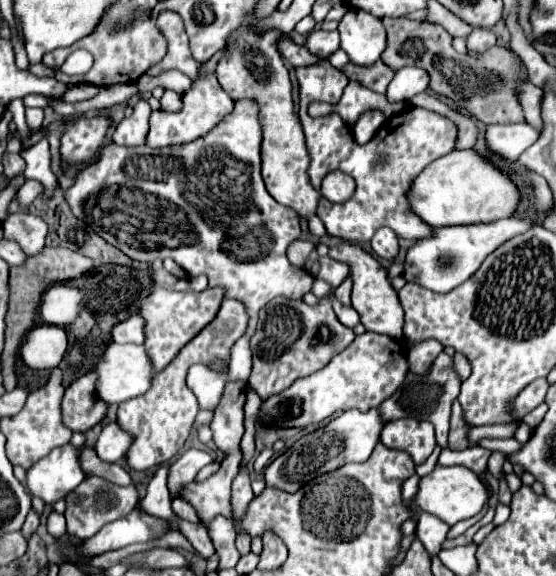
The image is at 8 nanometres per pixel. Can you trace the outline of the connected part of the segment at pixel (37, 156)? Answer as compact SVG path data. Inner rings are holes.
M44 137L35 146L21 151L20 155L26 162L25 177L38 179L45 189L44 200L49 200L59 183L55 174L51 172L51 154L47 138Z

